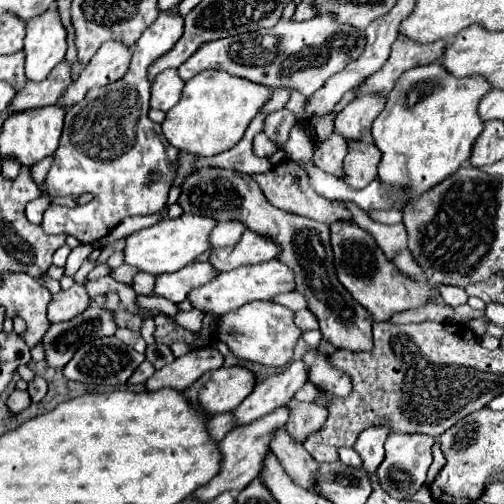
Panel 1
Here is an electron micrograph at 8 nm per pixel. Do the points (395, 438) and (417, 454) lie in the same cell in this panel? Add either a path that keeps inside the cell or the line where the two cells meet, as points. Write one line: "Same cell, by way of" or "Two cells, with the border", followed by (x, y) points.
Same cell, by way of (408, 445)

